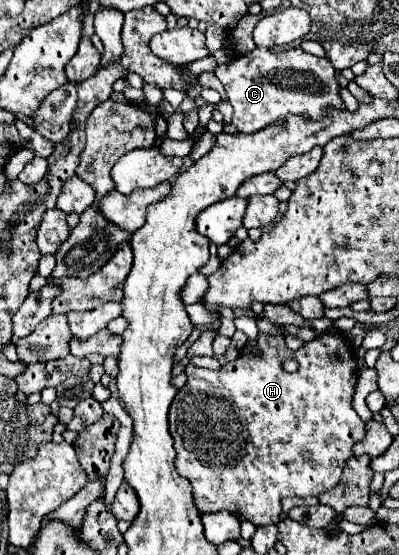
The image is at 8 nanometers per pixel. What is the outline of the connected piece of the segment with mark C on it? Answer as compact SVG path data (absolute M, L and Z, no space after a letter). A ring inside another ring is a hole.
M300 47L280 53L254 49L250 55L218 65L214 73L228 93L228 101L234 107L232 125L236 125L240 133L256 133L270 125L284 127L288 115L302 115L310 121L320 121L328 117L330 109L346 109L340 97L342 87L336 81L332 63L326 61L326 57L310 55ZM288 71L306 71L314 75L278 75Z

